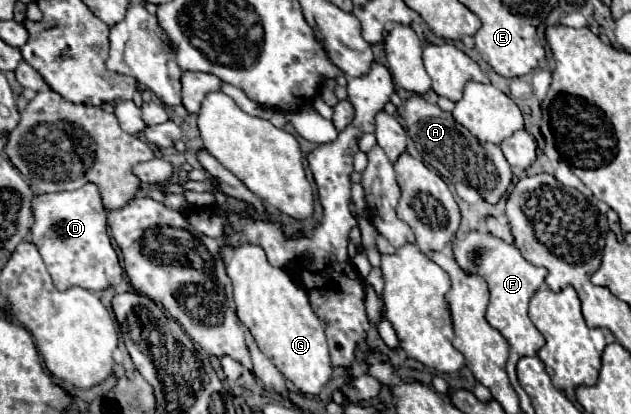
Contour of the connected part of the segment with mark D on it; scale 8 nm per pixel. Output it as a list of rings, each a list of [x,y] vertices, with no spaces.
[[[85,184],[73,192],[39,194],[33,198],[33,226],[31,242],[37,246],[43,262],[53,278],[55,288],[67,290],[81,286],[93,292],[117,286],[123,280],[119,256],[107,232],[107,210],[95,184]]]

